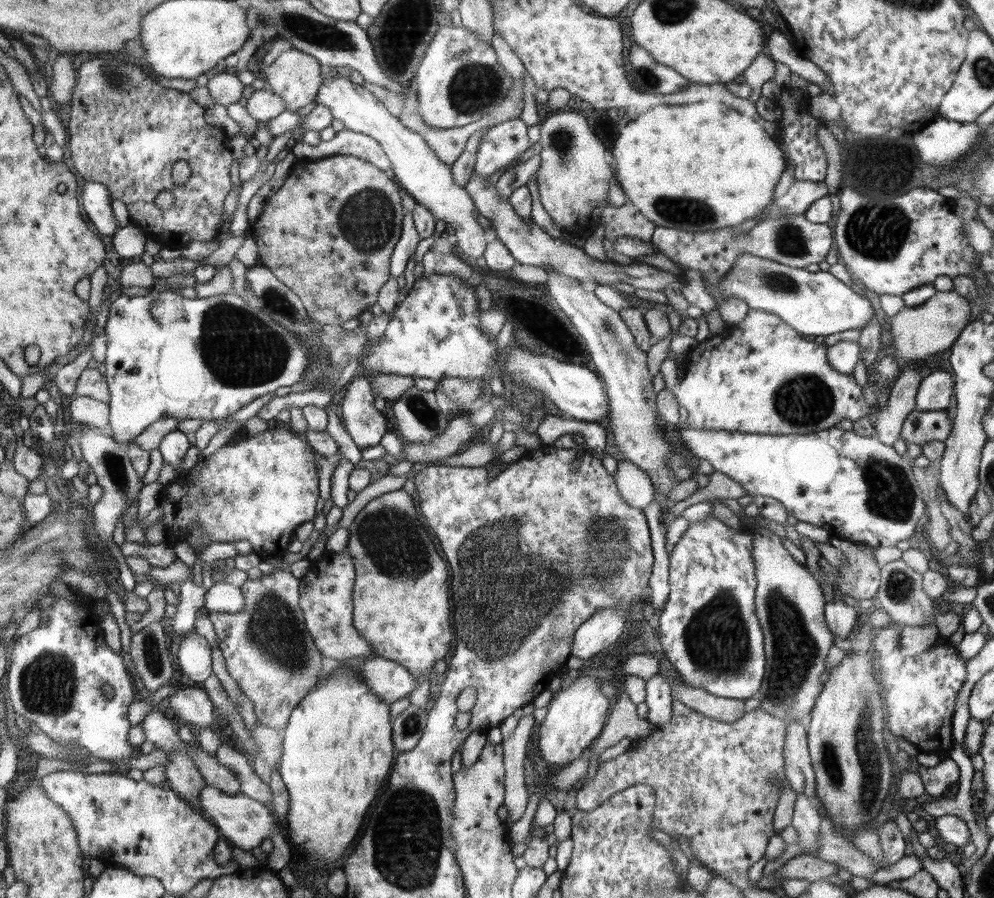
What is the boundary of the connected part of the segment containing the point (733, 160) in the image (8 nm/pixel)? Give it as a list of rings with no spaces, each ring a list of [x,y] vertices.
[[[712,99],[700,104],[660,104],[650,108],[620,130],[611,152],[616,159],[615,178],[632,206],[655,226],[686,232],[738,227],[756,218],[777,195],[780,176],[787,166],[775,136],[770,137],[750,116]]]

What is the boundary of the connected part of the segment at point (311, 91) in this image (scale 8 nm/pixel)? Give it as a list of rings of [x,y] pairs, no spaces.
[[[294,48],[274,59],[265,74],[266,89],[281,96],[286,111],[290,112],[314,102],[323,81],[321,64],[313,56]]]

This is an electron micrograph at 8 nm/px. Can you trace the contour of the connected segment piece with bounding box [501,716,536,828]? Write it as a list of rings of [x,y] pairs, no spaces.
[[[522,716],[509,738],[502,740],[503,763],[505,766],[505,799],[503,805],[508,809],[506,828],[520,820],[526,810],[529,792],[526,786],[526,758],[532,728],[536,721],[532,716]]]

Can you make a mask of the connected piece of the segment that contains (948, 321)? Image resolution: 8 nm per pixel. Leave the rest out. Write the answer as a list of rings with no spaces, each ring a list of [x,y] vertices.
[[[954,289],[946,292],[936,291],[932,298],[918,306],[905,305],[898,314],[891,318],[895,356],[903,358],[908,363],[916,363],[928,355],[948,350],[970,322],[970,312],[972,312],[970,303]]]

